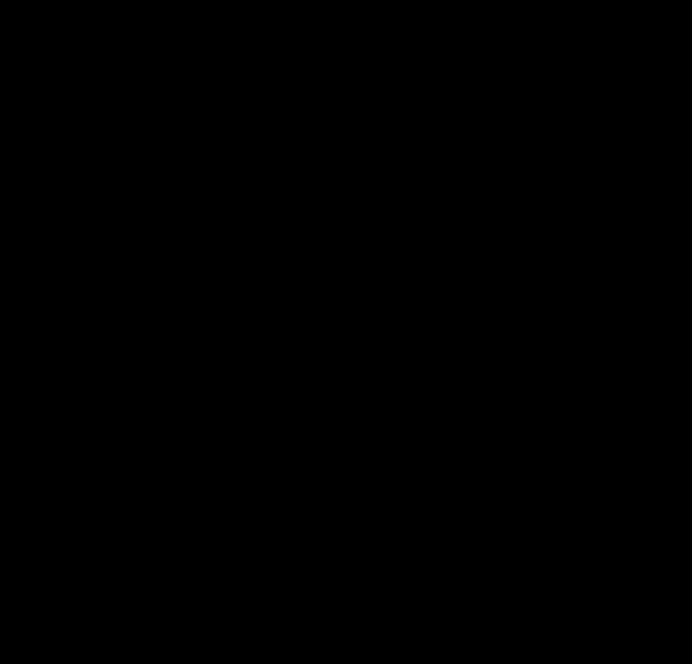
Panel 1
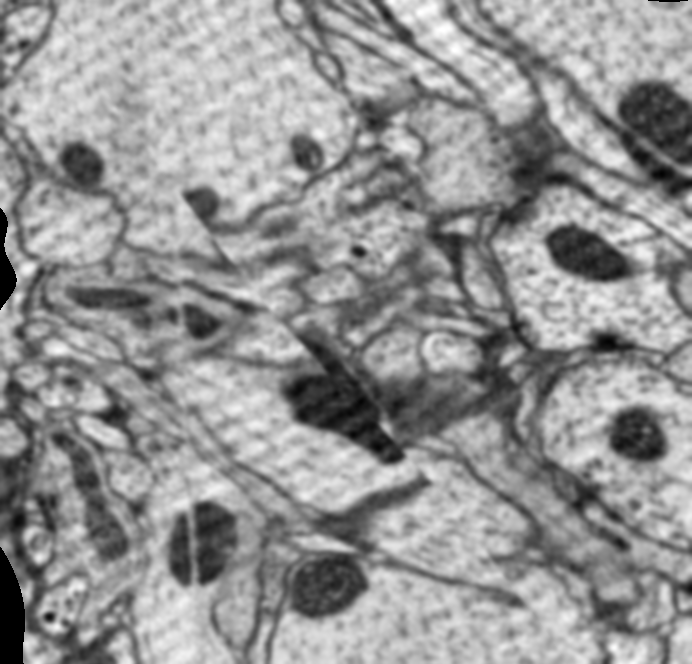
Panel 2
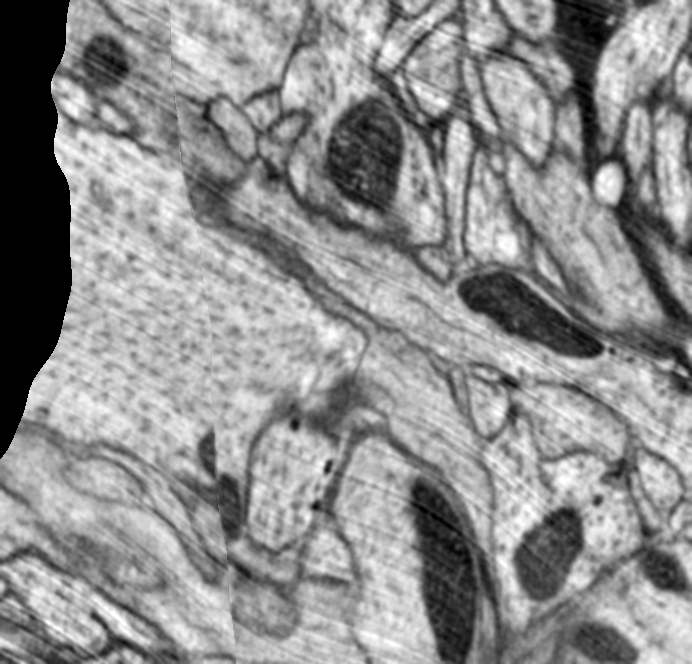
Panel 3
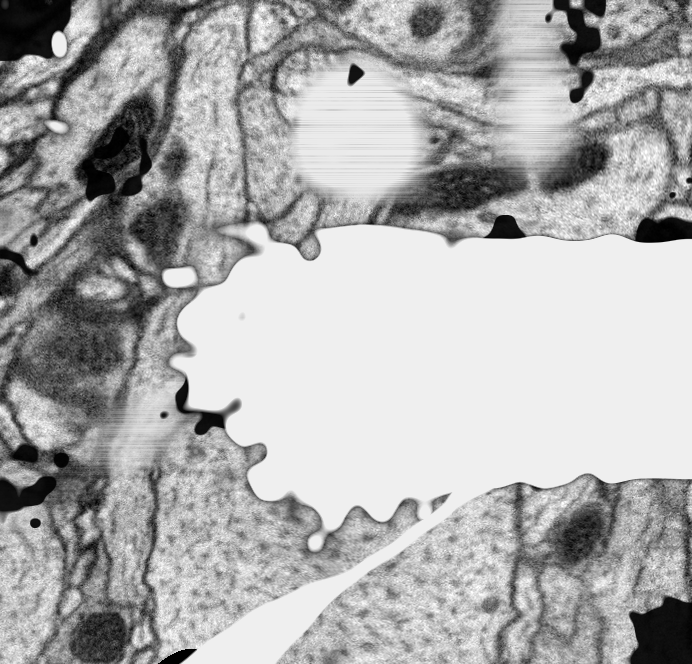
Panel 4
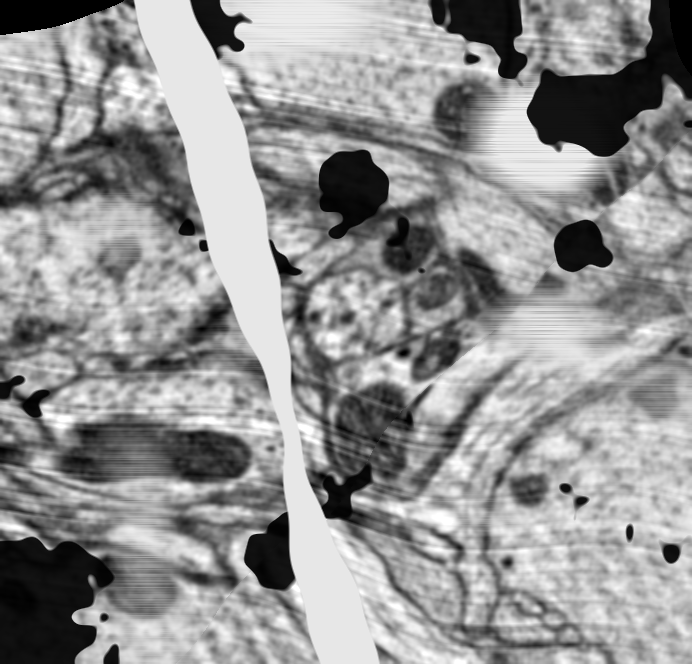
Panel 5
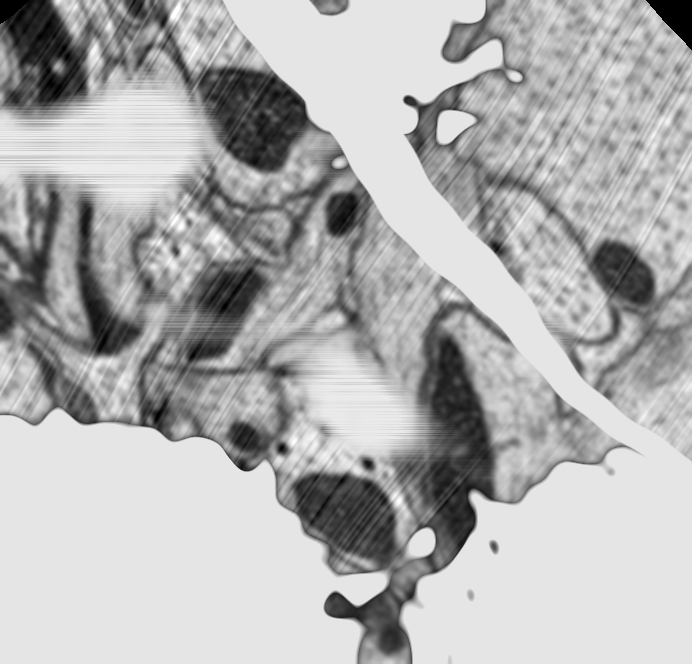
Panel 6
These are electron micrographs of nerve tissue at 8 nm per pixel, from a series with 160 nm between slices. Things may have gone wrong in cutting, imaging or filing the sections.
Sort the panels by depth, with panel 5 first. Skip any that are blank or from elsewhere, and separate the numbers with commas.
5, 2, 6, 3, 4

